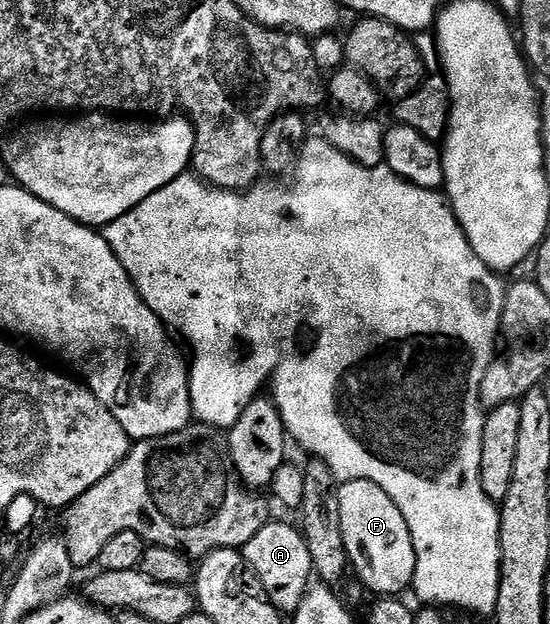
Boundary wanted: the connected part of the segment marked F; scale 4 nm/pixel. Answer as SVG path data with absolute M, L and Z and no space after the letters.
M369 480L345 482L339 486L341 532L345 536L347 560L353 574L375 596L399 596L415 581L415 549L405 516L377 484Z

